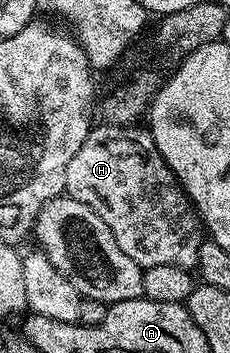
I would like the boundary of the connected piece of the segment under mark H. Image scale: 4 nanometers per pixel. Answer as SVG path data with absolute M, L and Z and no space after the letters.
M104 123L89 129L83 146L67 165L65 192L83 206L91 206L107 222L107 230L115 234L119 250L143 270L171 264L194 269L203 225L189 195L181 189L144 127Z

